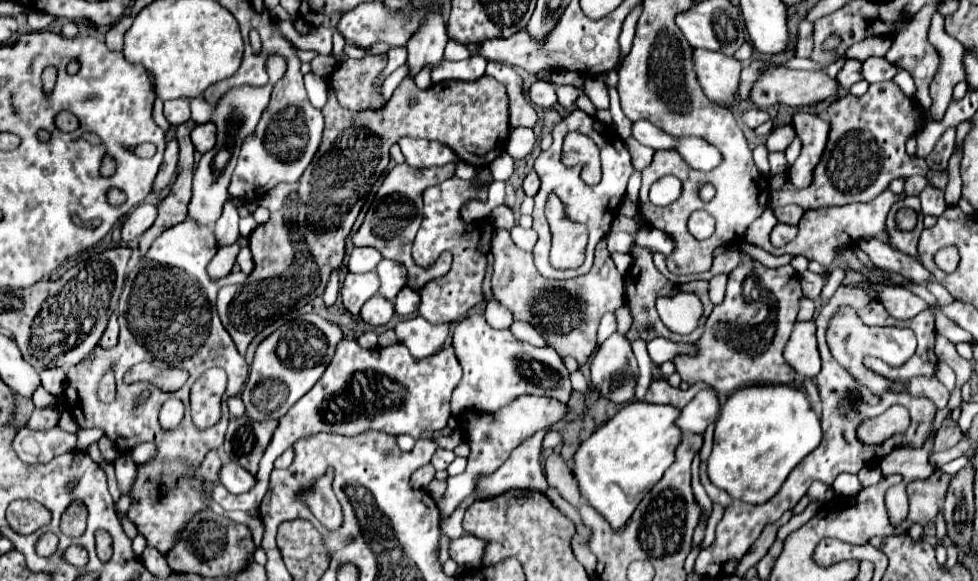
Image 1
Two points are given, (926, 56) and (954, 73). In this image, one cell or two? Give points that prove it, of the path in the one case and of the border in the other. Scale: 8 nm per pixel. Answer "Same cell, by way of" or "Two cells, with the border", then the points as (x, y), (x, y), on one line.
Two cells, with the border (926, 111), (932, 105), (929, 86), (940, 66), (940, 56), (937, 54), (936, 48), (928, 41), (928, 31), (932, 15), (937, 12)

